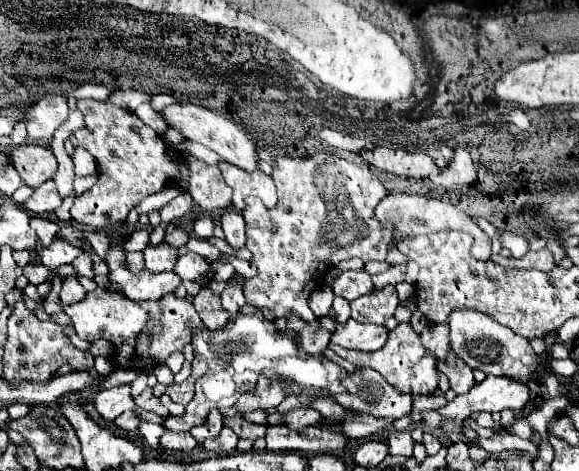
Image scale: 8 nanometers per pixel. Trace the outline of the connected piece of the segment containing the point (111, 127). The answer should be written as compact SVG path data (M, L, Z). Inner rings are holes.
M77 100L77 106L85 114L85 126L75 130L75 138L81 148L95 156L99 176L91 190L75 198L71 220L101 230L109 228L109 224L123 222L143 198L159 192L167 180L177 180L179 168L169 162L165 144L159 136L129 110L99 104L97 100Z

